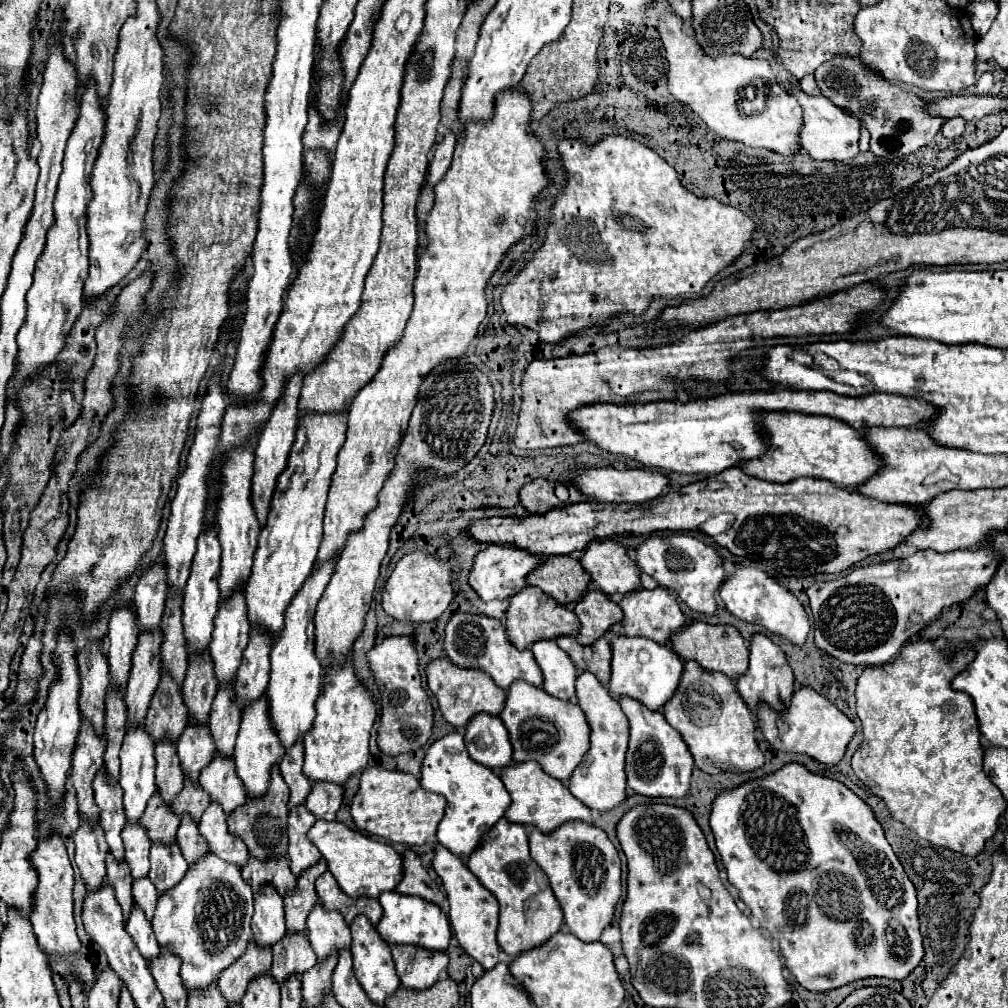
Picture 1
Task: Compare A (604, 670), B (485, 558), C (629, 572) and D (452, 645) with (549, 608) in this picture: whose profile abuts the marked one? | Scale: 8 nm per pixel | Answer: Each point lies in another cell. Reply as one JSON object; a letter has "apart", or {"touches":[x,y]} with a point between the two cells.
{"A":{"touches":[565,635]},"B":{"touches":[517,593]},"C":"apart","D":{"touches":[510,641]}}

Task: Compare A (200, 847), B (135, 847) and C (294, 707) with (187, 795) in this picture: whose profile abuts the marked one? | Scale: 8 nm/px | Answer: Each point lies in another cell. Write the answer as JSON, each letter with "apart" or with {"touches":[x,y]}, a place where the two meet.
{"A":{"touches":[190,817]},"B":"apart","C":"apart"}

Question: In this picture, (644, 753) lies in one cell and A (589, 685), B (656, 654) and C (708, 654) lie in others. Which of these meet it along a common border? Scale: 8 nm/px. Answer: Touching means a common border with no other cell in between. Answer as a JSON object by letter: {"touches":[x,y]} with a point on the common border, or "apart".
{"A":{"touches":[627,740]},"B":{"touches":[639,702]},"C":"apart"}

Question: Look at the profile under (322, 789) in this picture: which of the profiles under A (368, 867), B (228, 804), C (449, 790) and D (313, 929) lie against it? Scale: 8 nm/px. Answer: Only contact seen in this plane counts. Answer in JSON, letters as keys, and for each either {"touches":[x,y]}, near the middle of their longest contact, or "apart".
{"A":{"touches":[326,820]},"B":"apart","C":"apart","D":"apart"}

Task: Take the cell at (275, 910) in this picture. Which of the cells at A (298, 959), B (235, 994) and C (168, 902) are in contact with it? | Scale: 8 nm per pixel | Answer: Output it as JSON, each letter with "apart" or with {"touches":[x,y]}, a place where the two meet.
{"A":{"touches":[279,941]},"B":{"touches":[259,945]},"C":{"touches":[252,916]}}

